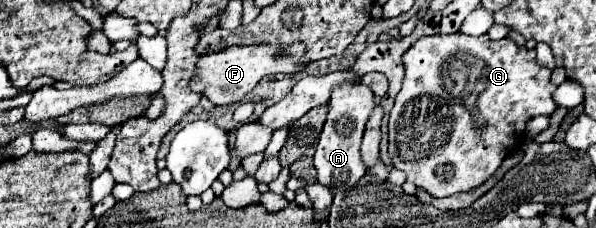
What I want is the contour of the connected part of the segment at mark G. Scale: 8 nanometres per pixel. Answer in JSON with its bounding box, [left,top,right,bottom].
[389,33,557,197]

